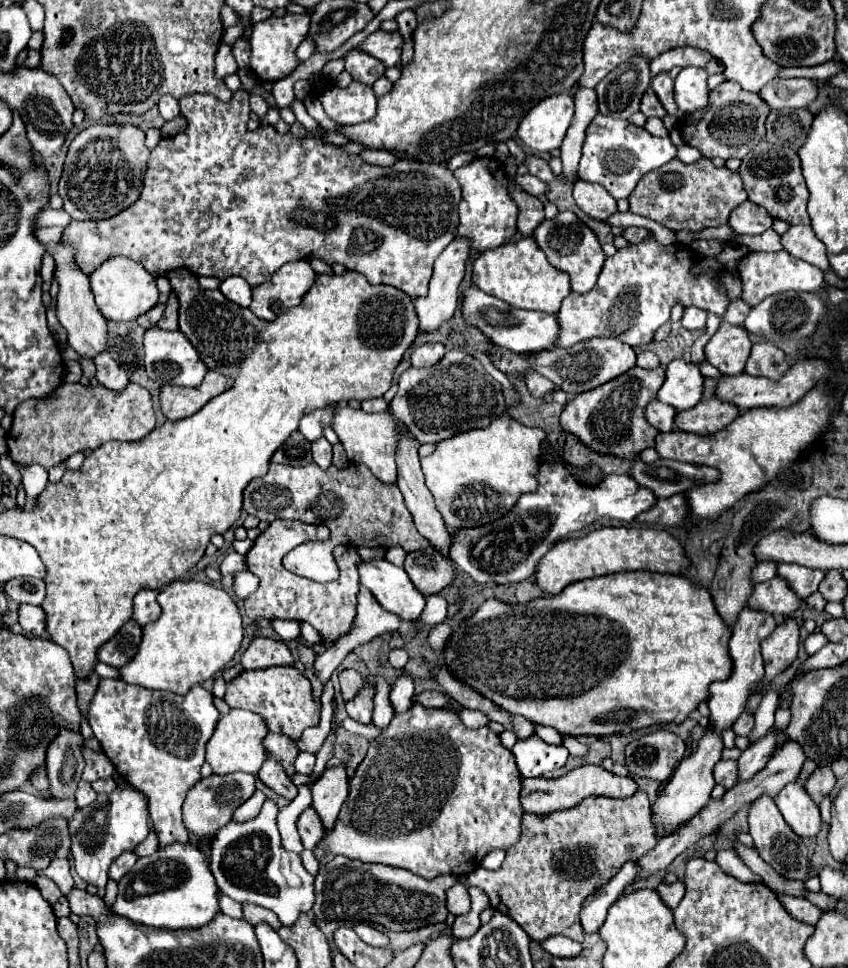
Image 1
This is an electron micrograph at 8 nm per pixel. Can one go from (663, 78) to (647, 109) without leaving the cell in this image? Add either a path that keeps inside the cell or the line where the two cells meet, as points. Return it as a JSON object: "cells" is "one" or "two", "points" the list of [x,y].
{"cells":"two","points":[[650,86],[653,88],[653,91],[657,94],[659,101],[661,101],[661,105],[665,108],[665,111],[668,114]]}

